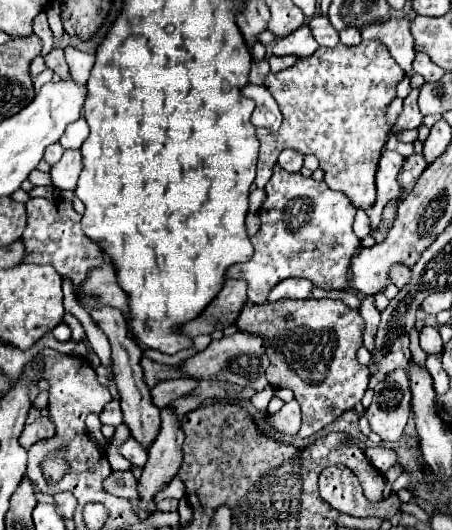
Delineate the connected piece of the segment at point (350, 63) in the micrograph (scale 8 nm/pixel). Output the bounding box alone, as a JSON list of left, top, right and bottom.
[257,40,405,210]

